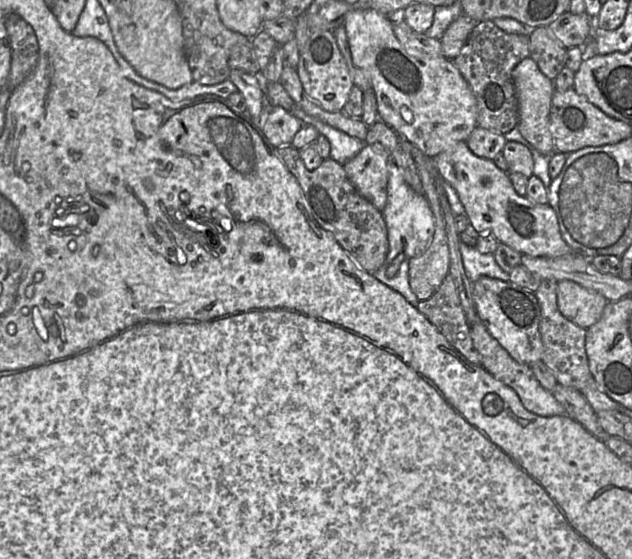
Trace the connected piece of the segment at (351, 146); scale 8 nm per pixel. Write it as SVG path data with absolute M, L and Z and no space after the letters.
M295 103L290 112L302 120L304 124L314 126L320 135L325 136L329 140L330 157L341 165L344 165L349 159L358 154L366 145L365 141L351 137L345 132L306 114Z

